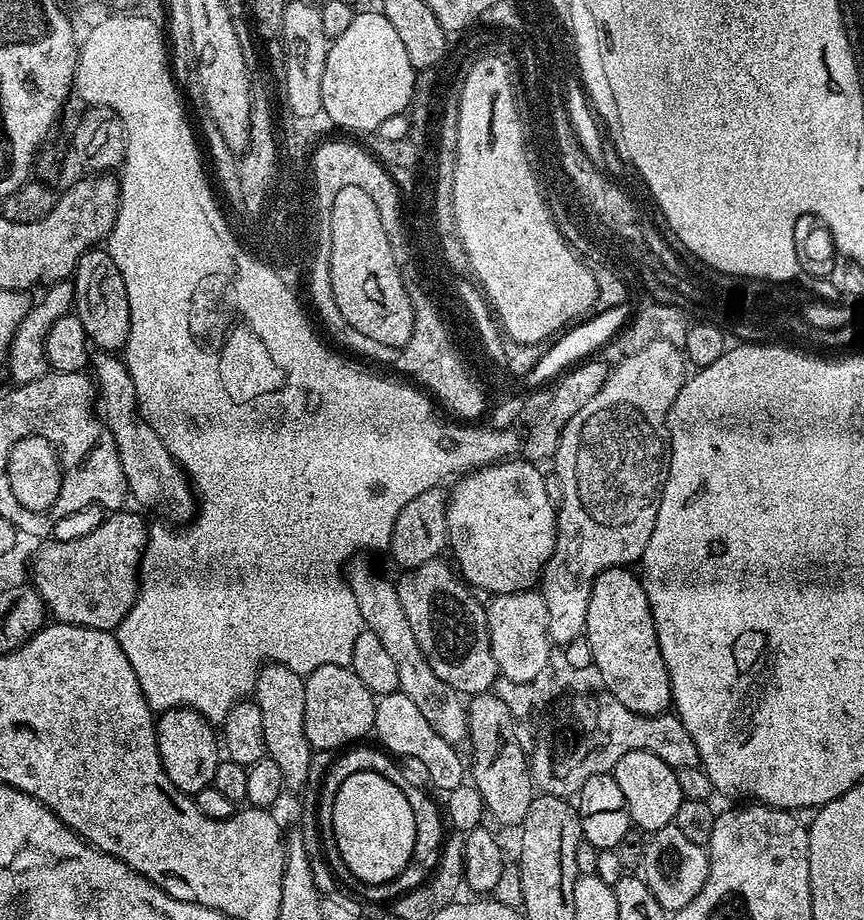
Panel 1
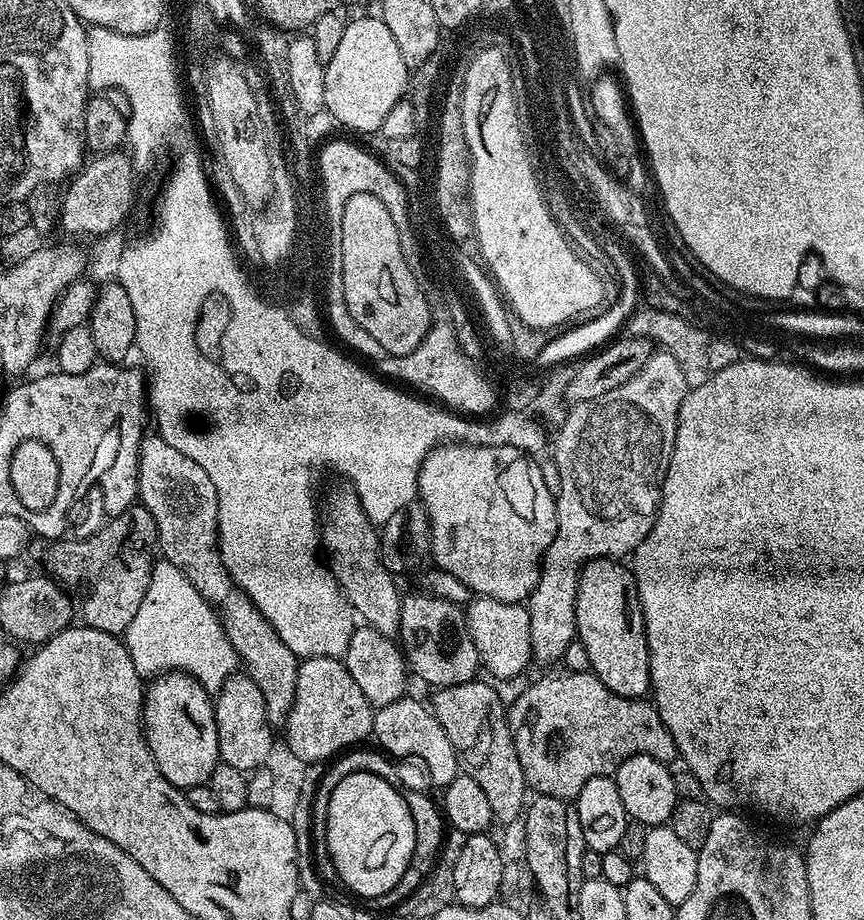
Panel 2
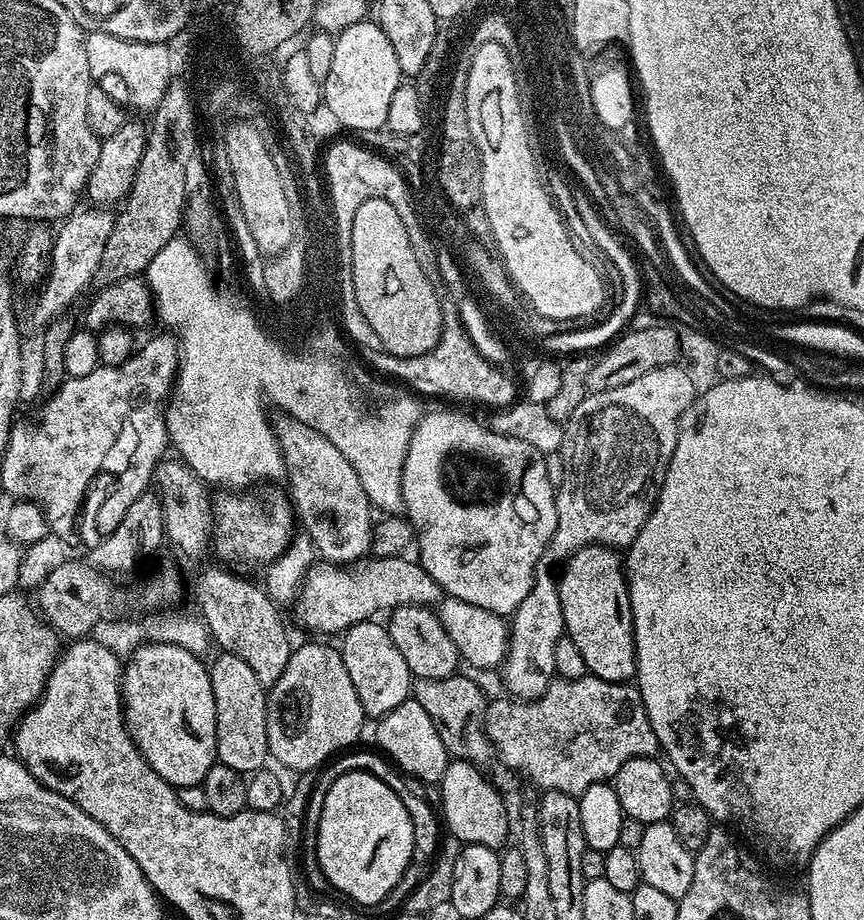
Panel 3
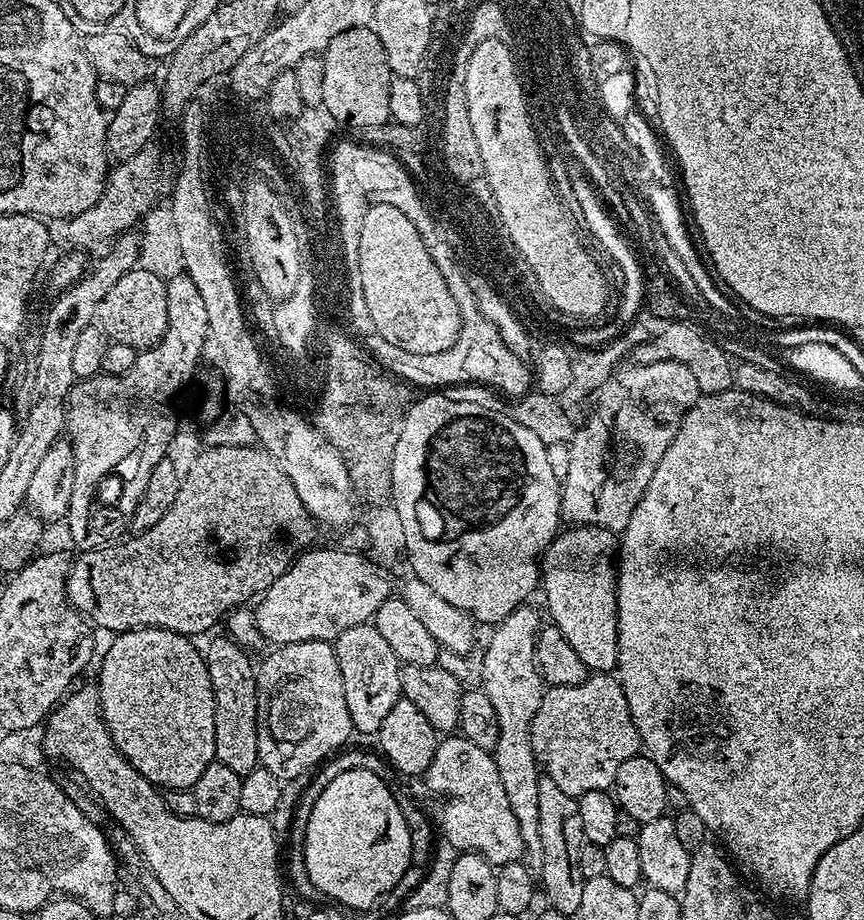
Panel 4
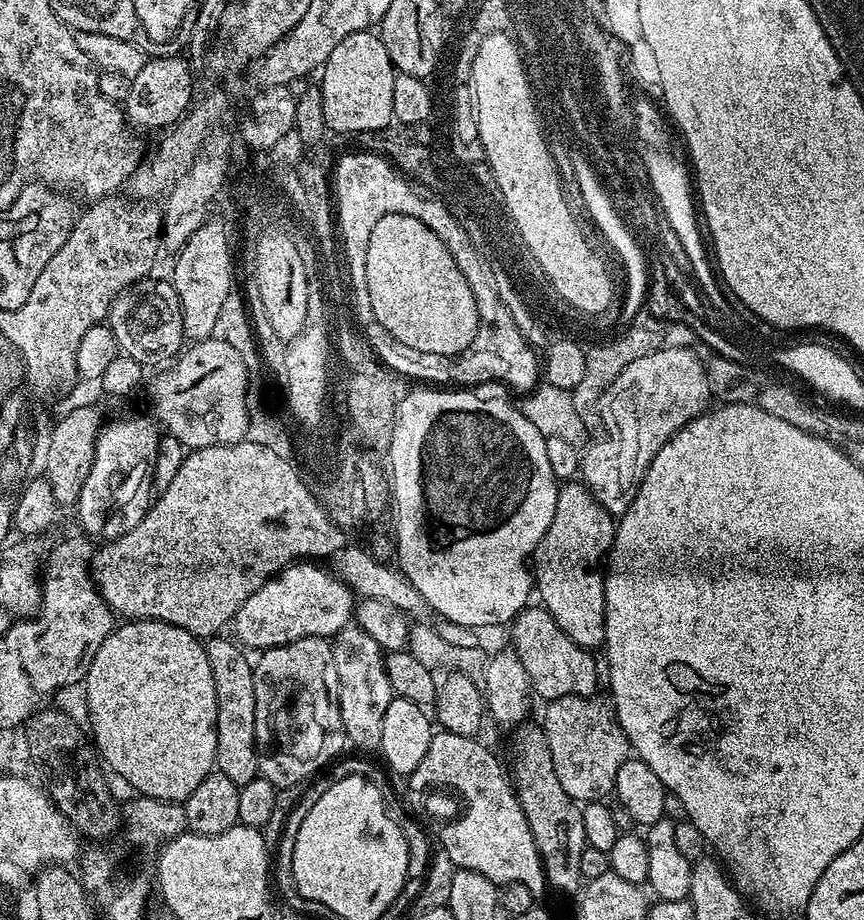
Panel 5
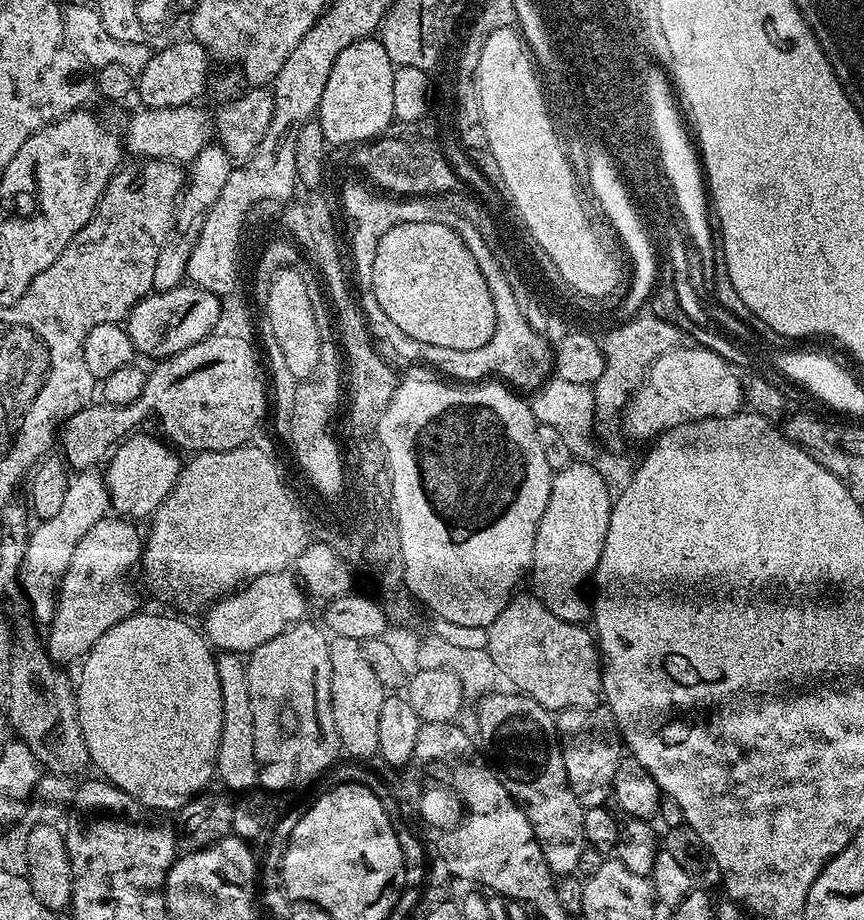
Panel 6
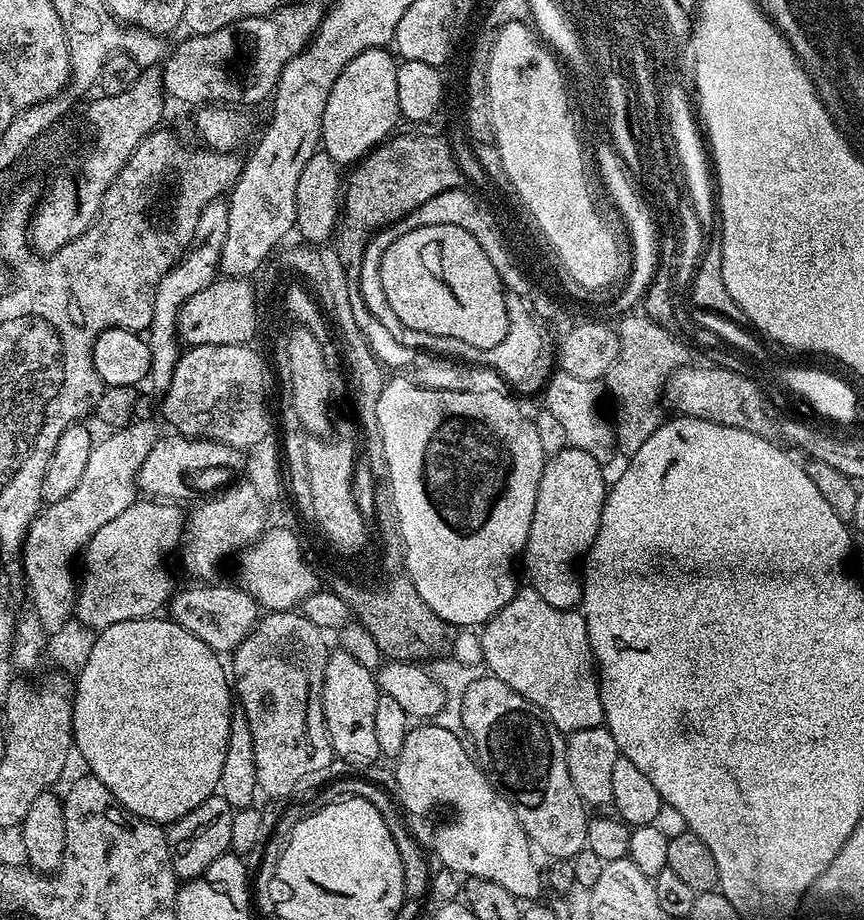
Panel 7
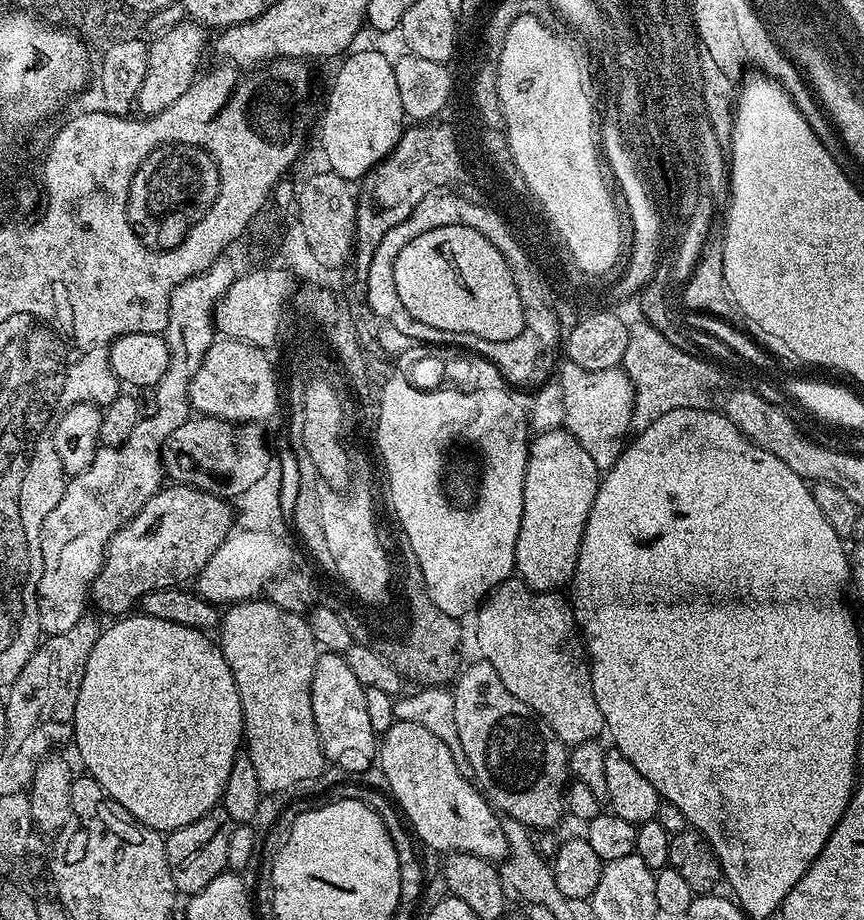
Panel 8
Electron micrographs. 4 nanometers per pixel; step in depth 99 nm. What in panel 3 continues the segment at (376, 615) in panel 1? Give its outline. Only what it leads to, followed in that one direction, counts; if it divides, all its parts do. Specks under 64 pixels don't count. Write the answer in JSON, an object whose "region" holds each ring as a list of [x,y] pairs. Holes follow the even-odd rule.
{"region":[[[276,414],[276,417],[271,417],[270,423],[284,459],[286,481],[288,480],[292,486],[290,499],[294,511],[319,559],[329,564],[350,564],[365,559],[372,551],[374,509],[368,502],[368,495],[354,466],[350,466],[349,461],[341,459],[341,450],[338,450],[338,446],[334,446],[332,440],[318,434],[318,430],[314,430],[309,424],[298,422],[298,418],[287,414]]]}

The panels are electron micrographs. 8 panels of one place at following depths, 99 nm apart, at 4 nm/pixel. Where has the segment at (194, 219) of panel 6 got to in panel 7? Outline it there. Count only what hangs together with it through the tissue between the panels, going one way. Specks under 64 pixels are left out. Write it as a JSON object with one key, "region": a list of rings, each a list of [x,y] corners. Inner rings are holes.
{"region":[[[223,199],[210,200],[200,211],[200,221],[196,227],[196,241],[184,253],[182,259],[171,268],[158,282],[158,290],[154,298],[154,318],[151,328],[147,329],[146,339],[148,349],[152,355],[152,371],[150,384],[157,388],[157,393],[164,393],[170,386],[170,378],[176,369],[182,355],[182,344],[178,339],[178,325],[180,322],[180,307],[184,305],[198,290],[206,290],[220,272],[220,255],[226,238],[228,225],[228,206]]]}

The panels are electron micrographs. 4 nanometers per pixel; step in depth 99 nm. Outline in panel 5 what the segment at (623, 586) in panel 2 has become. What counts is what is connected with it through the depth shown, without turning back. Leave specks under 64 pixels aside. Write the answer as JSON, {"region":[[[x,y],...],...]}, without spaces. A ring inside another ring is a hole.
{"region":[[[561,483],[556,494],[554,518],[550,522],[548,532],[542,534],[542,542],[538,542],[534,553],[534,592],[537,597],[540,595],[539,603],[554,618],[554,622],[558,622],[558,626],[562,626],[562,634],[566,634],[566,638],[570,638],[570,642],[578,642],[578,646],[589,650],[599,649],[606,638],[606,602],[604,601],[604,572],[602,571],[602,565],[605,563],[608,551],[612,549],[612,543],[616,541],[616,525],[617,521],[594,499],[588,488],[584,487],[583,483]]]}

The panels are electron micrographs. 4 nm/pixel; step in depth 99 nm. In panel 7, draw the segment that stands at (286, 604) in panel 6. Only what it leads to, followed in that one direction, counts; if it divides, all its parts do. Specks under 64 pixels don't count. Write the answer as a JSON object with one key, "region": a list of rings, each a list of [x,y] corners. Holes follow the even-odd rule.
{"region":[[[200,582],[196,588],[184,588],[173,591],[170,601],[170,619],[182,630],[190,630],[194,638],[202,638],[218,654],[231,654],[250,634],[258,619],[256,600],[239,586],[231,583]],[[232,587],[232,588],[231,588]],[[225,652],[225,653],[224,653]]]}

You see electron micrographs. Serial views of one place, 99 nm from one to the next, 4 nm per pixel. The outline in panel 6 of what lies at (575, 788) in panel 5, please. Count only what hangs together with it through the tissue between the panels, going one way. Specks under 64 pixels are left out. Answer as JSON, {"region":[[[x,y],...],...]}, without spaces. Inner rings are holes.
{"region":[[[607,706],[599,708],[567,708],[555,717],[560,733],[560,749],[566,762],[566,778],[574,798],[586,808],[603,808],[609,803],[614,782],[614,770],[622,758],[622,741],[614,714]]]}

